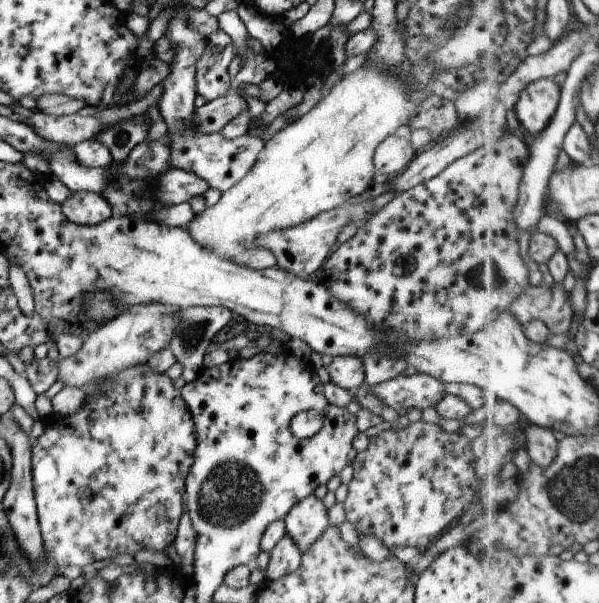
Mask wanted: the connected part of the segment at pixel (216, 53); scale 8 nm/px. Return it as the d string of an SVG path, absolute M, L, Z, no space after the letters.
M222 30L206 36L207 45L194 65L195 93L210 101L224 95L232 80L226 69L233 57L233 43Z

